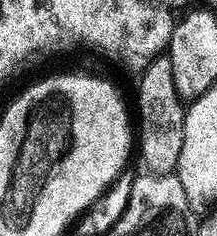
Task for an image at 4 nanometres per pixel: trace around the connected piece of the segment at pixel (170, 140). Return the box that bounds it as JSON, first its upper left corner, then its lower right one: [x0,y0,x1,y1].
[136,54,184,175]

